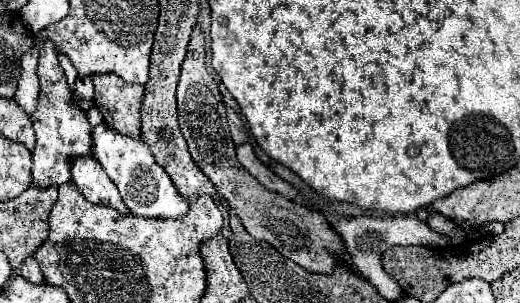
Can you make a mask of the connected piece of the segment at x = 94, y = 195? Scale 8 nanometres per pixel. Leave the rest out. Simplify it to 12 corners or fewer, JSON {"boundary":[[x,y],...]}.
{"boundary":[[91,156],[73,160],[71,180],[93,204],[129,214],[113,180]]}

